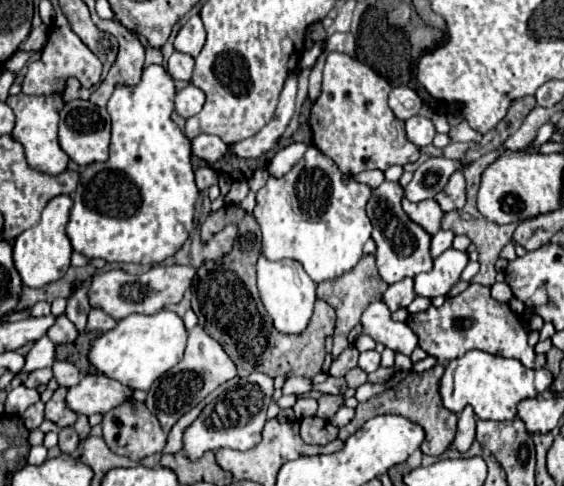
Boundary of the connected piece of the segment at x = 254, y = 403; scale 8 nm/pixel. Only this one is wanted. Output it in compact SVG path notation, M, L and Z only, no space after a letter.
M253 372L247 378L241 378L239 384L225 394L217 396L211 404L203 408L199 418L185 428L183 432L183 452L189 460L199 460L207 450L217 448L235 448L249 450L261 440L261 428L265 424L265 412L273 396L273 378L261 372Z

